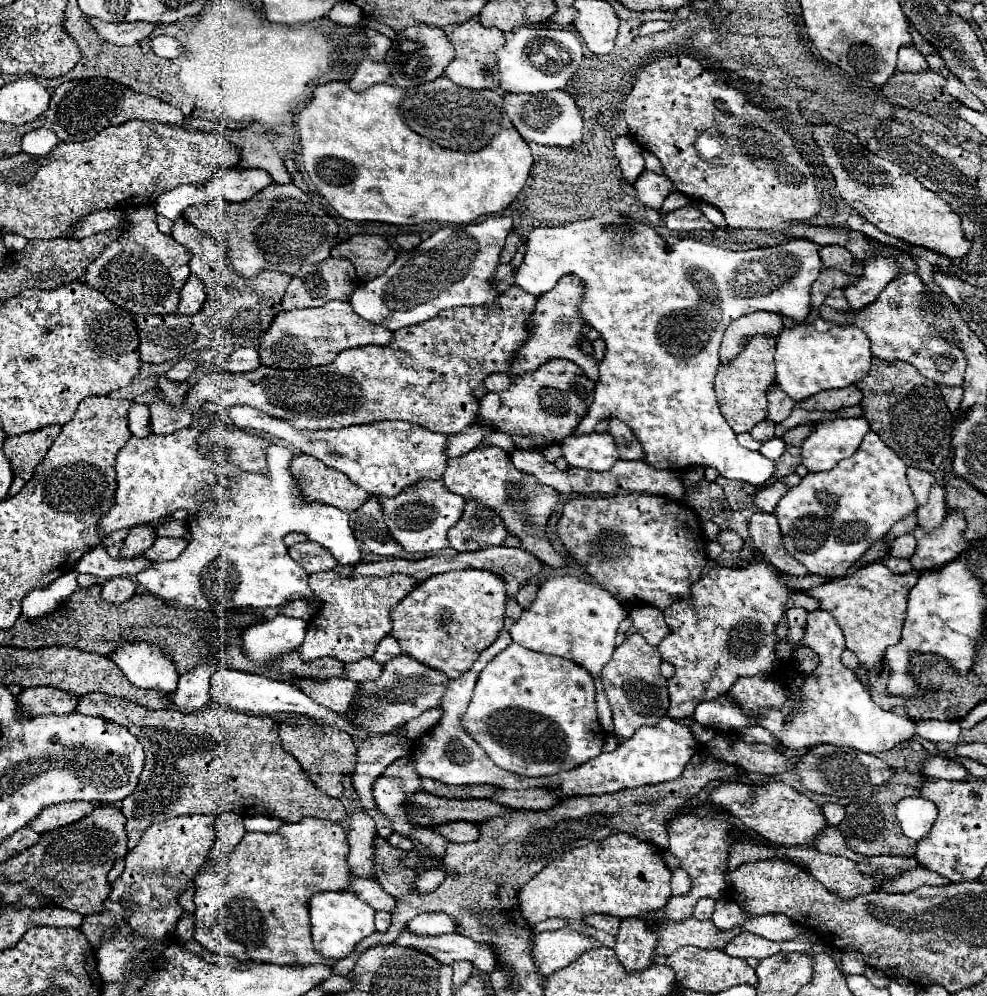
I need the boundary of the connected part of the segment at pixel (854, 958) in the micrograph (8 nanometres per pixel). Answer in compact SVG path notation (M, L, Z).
M857 950L845 952L845 956L843 956L843 970L845 972L849 972L849 974L863 974L865 968L867 968L867 964L865 964L861 952L857 952Z

